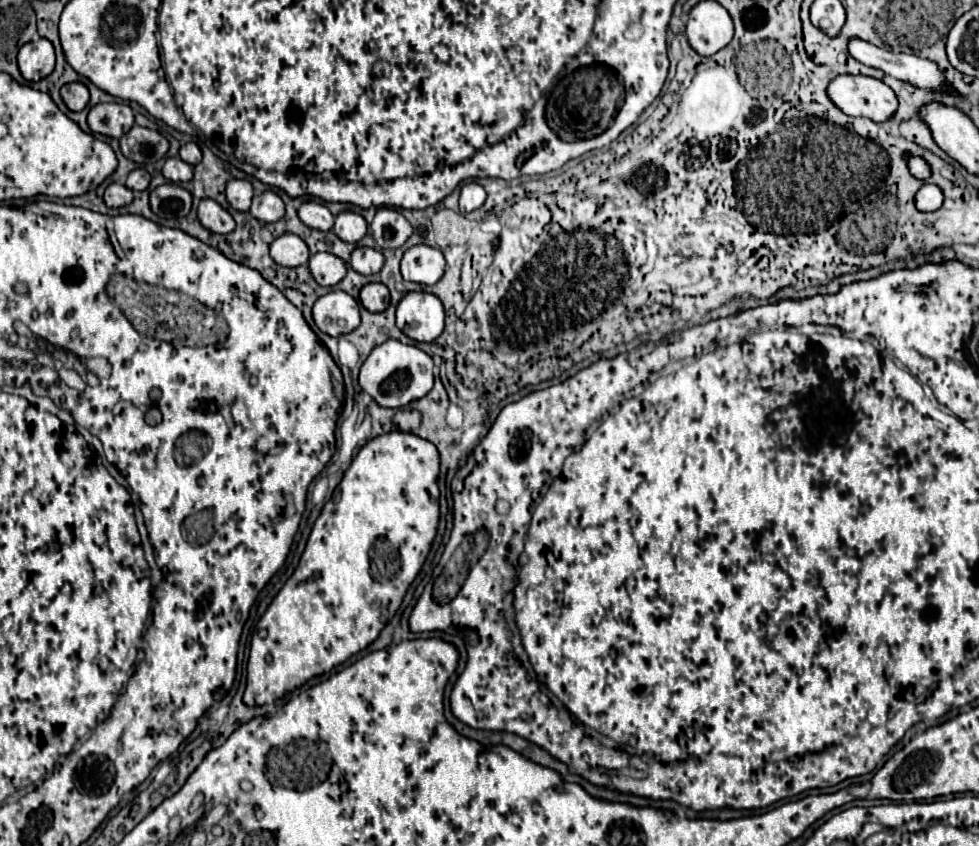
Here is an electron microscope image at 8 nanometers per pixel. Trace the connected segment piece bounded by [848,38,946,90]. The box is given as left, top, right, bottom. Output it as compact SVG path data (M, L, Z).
M850 38L848 40L848 52L858 62L872 66L872 68L880 68L888 76L916 84L920 88L940 90L946 84L938 66L934 62L918 58L918 56L882 50L882 48L874 46L862 38Z

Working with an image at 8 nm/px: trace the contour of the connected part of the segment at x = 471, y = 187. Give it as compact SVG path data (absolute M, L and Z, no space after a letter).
M468 182L462 186L460 190L460 212L466 214L466 212L472 212L476 208L480 208L486 200L486 192L480 184L476 182Z

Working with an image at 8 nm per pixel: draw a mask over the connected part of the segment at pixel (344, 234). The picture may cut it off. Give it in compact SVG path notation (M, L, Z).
M346 210L346 212L340 212L340 214L336 216L336 224L334 224L332 230L334 230L344 242L356 244L358 240L364 238L366 228L368 228L368 224L366 224L366 220L364 220L360 214Z

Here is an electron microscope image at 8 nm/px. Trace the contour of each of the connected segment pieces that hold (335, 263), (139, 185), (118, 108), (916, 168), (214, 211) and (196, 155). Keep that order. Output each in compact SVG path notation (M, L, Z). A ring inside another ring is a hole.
M328 252L312 254L308 266L314 280L322 286L336 286L346 276L346 262Z
M136 168L128 174L128 180L126 180L126 186L130 190L146 190L150 186L150 174L144 170L144 168Z
M96 104L88 112L88 126L96 134L120 138L134 126L134 114L128 104Z
M910 156L910 158L908 158L908 170L910 170L910 174L912 174L914 178L918 178L918 180L926 180L926 178L930 178L930 174L932 174L930 164L928 164L922 156Z
M202 198L198 206L198 218L204 228L216 234L228 234L234 230L234 218L212 198Z
M188 142L188 144L184 144L180 148L180 158L194 166L194 164L198 164L202 160L202 152L200 152L200 148L194 142Z

